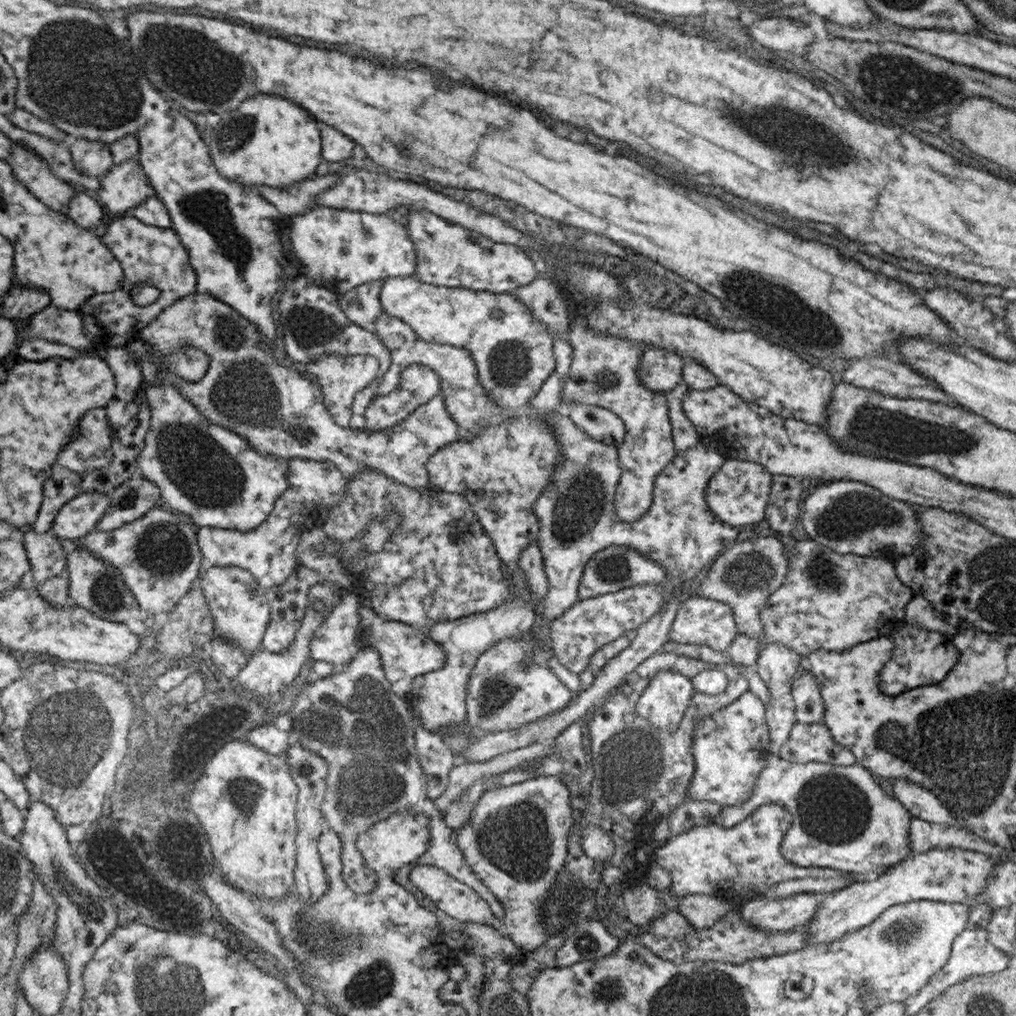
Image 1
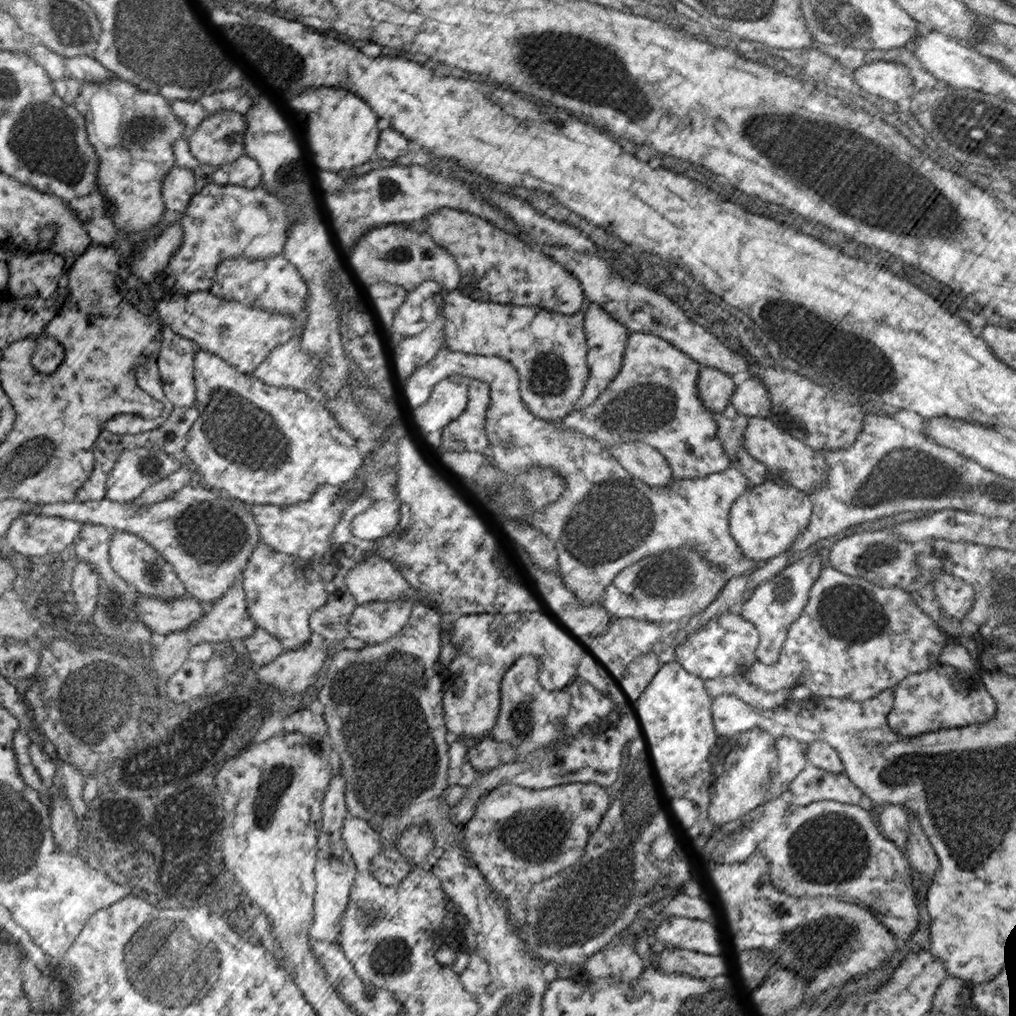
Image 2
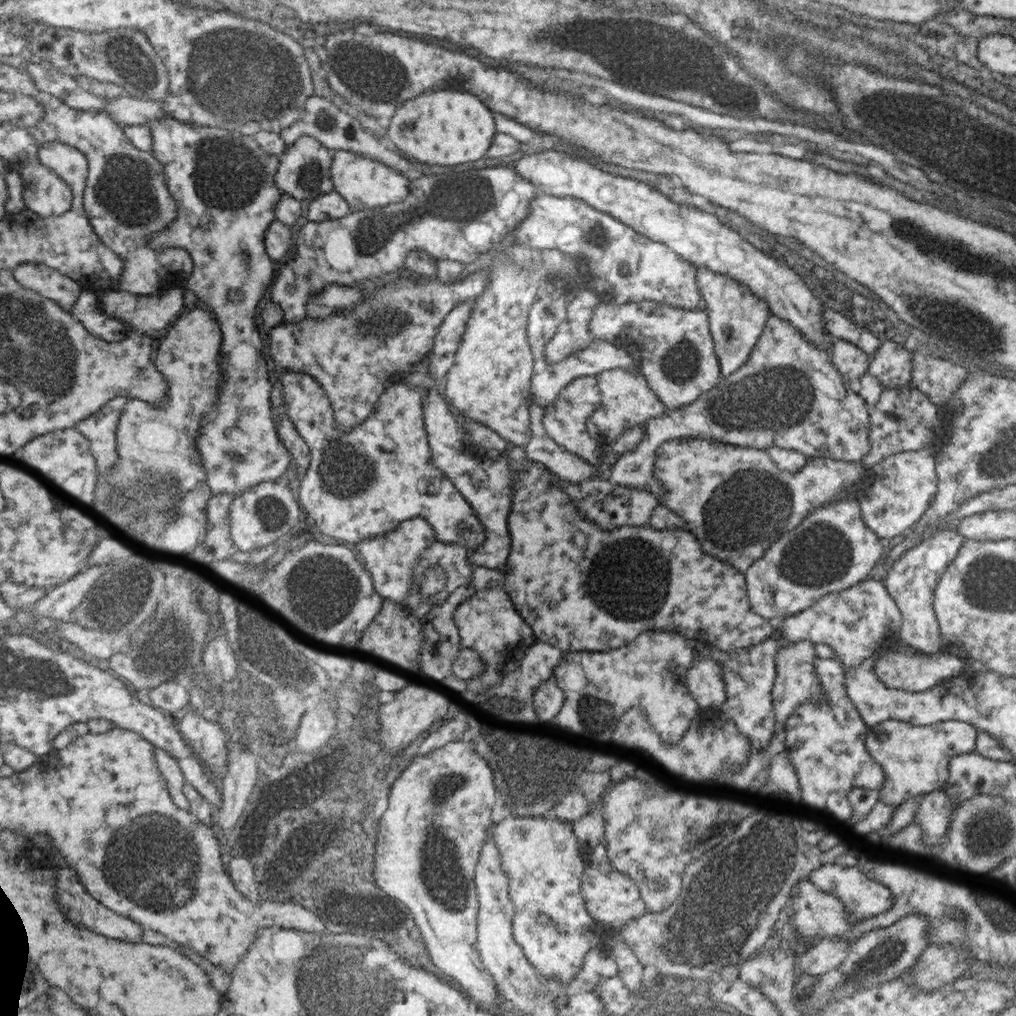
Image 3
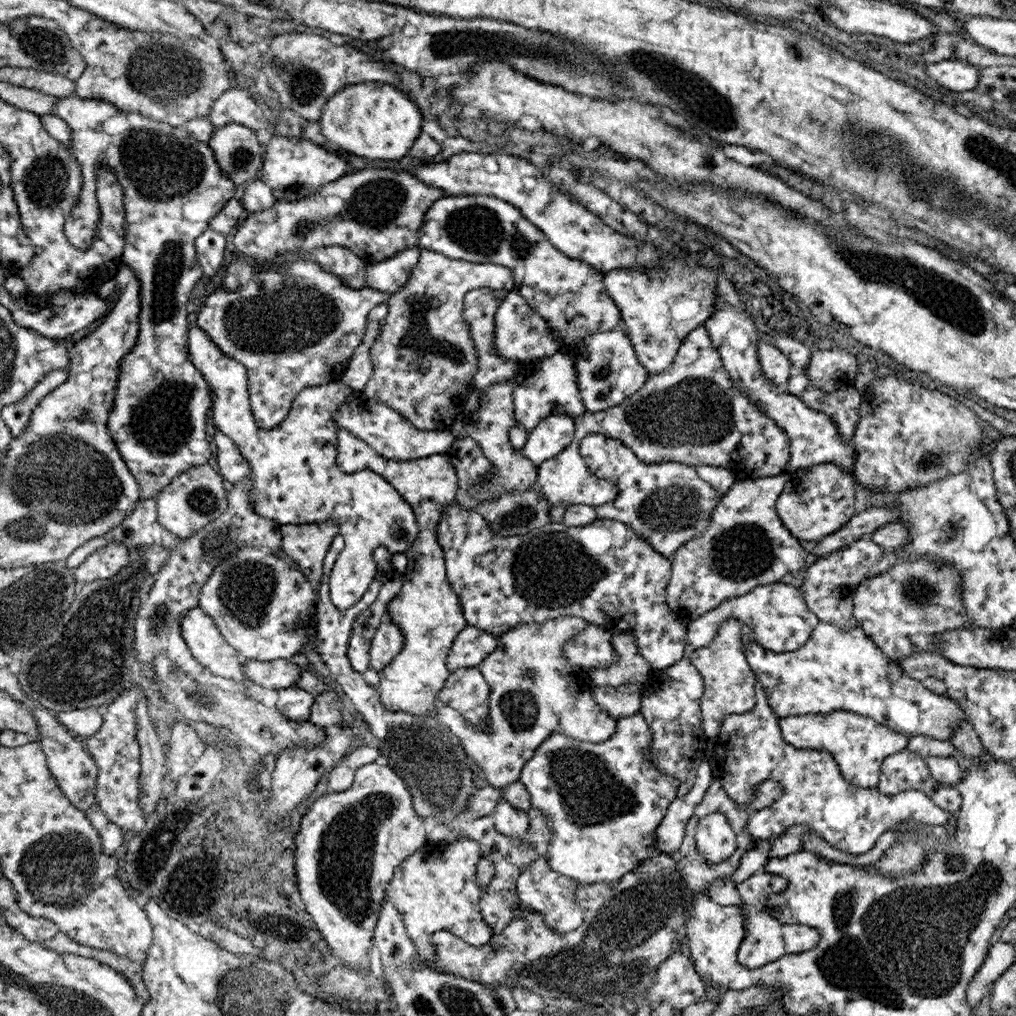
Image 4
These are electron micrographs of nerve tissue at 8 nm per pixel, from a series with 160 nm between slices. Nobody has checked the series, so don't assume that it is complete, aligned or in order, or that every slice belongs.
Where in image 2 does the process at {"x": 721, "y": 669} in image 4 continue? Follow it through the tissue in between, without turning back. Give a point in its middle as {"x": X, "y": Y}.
{"x": 639, "y": 674}

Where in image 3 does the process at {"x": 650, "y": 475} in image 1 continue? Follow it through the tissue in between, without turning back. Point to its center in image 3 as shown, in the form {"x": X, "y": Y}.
{"x": 789, "y": 394}

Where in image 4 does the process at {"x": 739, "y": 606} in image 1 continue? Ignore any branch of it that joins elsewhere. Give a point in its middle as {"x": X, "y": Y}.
{"x": 828, "y": 590}

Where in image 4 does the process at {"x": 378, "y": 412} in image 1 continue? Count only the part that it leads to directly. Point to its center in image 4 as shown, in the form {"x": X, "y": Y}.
{"x": 490, "y": 427}

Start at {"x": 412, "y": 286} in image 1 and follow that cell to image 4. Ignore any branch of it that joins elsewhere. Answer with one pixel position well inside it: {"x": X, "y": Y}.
{"x": 608, "y": 370}

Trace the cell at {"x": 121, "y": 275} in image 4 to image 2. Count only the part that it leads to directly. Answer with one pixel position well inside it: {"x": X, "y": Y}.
{"x": 48, "y": 456}

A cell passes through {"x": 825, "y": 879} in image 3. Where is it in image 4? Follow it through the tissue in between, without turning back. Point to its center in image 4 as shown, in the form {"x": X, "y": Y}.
{"x": 765, "y": 940}

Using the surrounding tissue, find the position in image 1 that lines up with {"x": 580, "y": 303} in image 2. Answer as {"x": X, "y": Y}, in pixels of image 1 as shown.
{"x": 536, "y": 284}

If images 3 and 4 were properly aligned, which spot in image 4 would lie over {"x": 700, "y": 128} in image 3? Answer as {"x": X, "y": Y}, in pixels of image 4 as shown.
{"x": 623, "y": 138}

